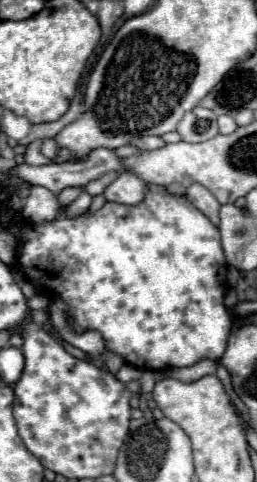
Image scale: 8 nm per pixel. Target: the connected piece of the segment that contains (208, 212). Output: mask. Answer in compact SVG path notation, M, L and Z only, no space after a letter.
M190 185L186 189L186 197L188 197L188 201L196 209L200 209L212 221L212 225L218 227L218 209L220 209L220 203L216 201L216 197L208 189L202 189L202 185Z

